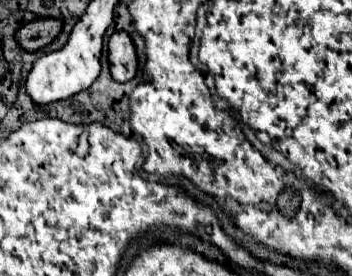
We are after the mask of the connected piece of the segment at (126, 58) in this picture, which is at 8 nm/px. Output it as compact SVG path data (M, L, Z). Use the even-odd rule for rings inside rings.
M119 31L109 39L109 63L115 81L131 81L137 73L137 51L129 33Z

